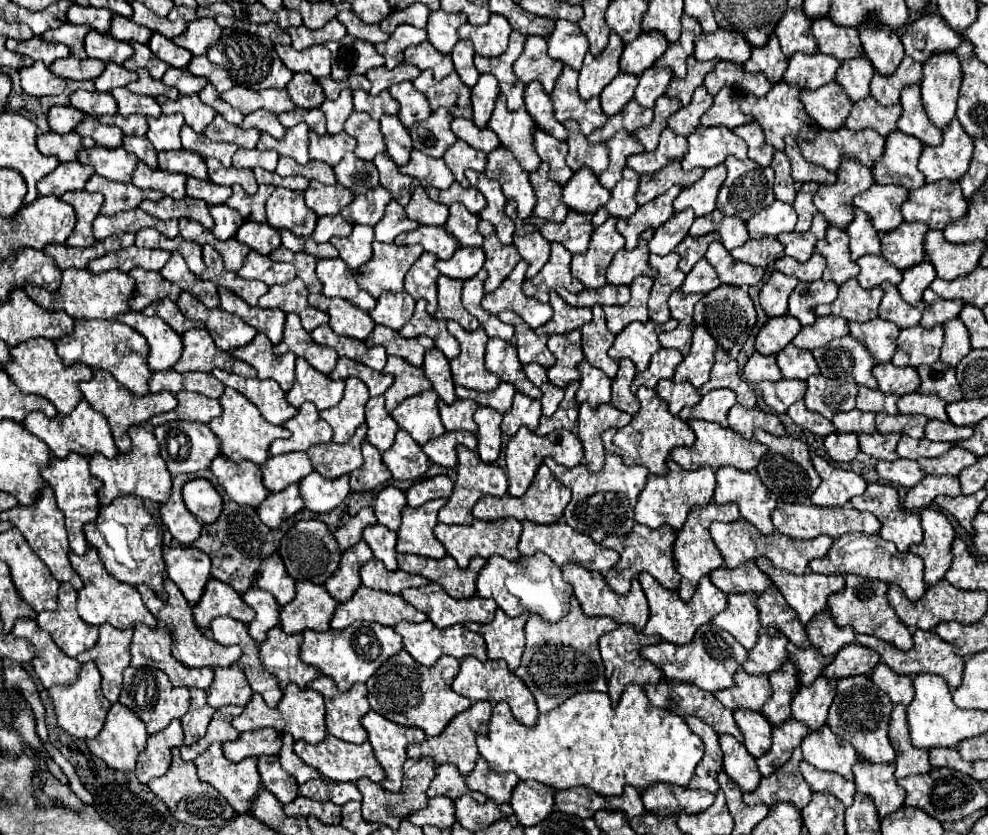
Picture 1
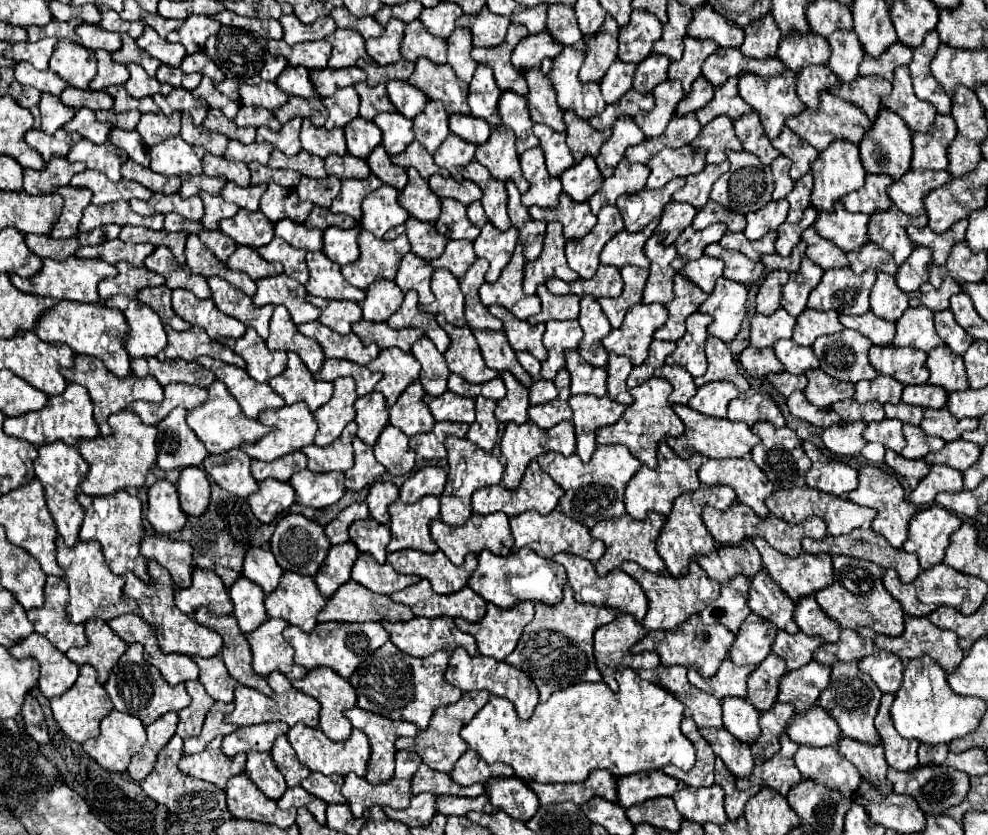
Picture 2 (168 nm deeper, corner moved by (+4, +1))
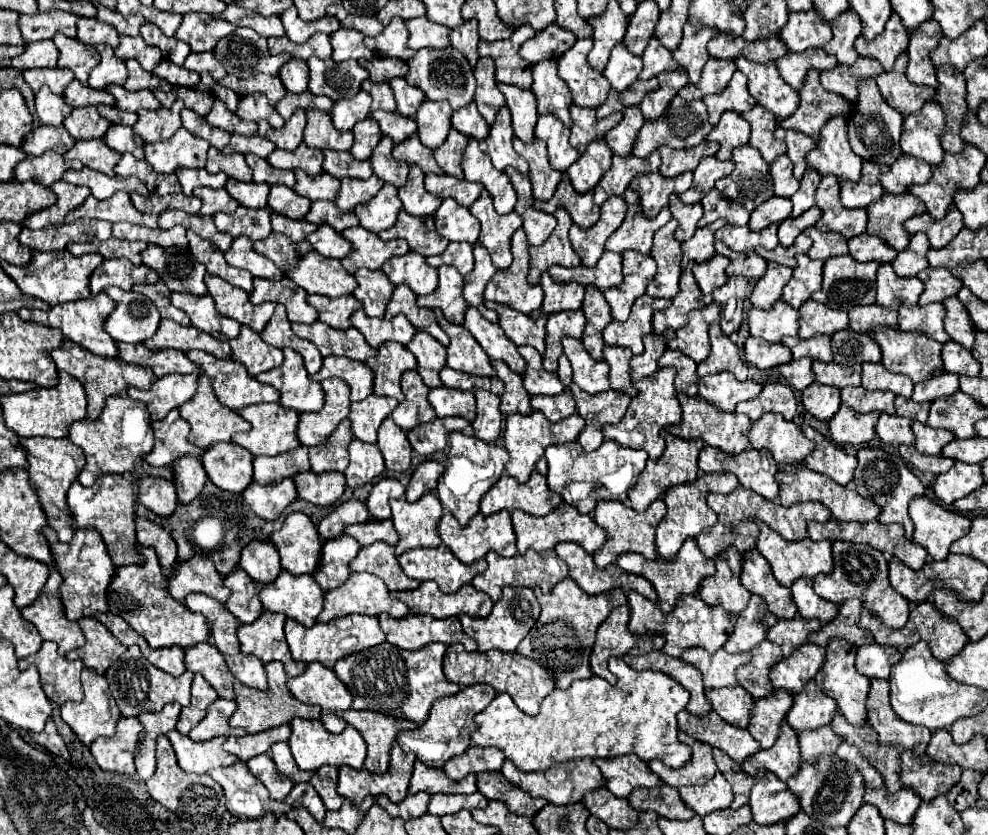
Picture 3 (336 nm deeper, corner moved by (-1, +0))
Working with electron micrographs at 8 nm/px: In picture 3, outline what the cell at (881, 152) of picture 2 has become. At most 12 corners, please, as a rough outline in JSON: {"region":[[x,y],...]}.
{"region":[[873,79],[859,81],[847,117],[849,143],[865,161],[901,155],[903,115]]}

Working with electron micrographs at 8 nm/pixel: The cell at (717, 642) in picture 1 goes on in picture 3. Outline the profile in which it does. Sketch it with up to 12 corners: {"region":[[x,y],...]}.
{"region":[[627,595],[629,631],[665,637],[663,653],[723,647],[733,619],[697,595],[679,595],[671,613]]}

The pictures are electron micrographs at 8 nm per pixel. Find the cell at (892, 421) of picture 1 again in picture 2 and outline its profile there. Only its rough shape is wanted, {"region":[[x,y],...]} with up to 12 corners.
{"region":[[904,402],[886,404],[886,418],[918,426],[924,408]]}

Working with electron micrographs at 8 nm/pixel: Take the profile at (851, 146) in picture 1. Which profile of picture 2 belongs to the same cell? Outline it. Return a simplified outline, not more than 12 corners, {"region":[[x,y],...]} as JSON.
{"region":[[822,92],[820,110],[786,126],[818,152],[834,140],[860,144],[872,126],[850,102]]}

